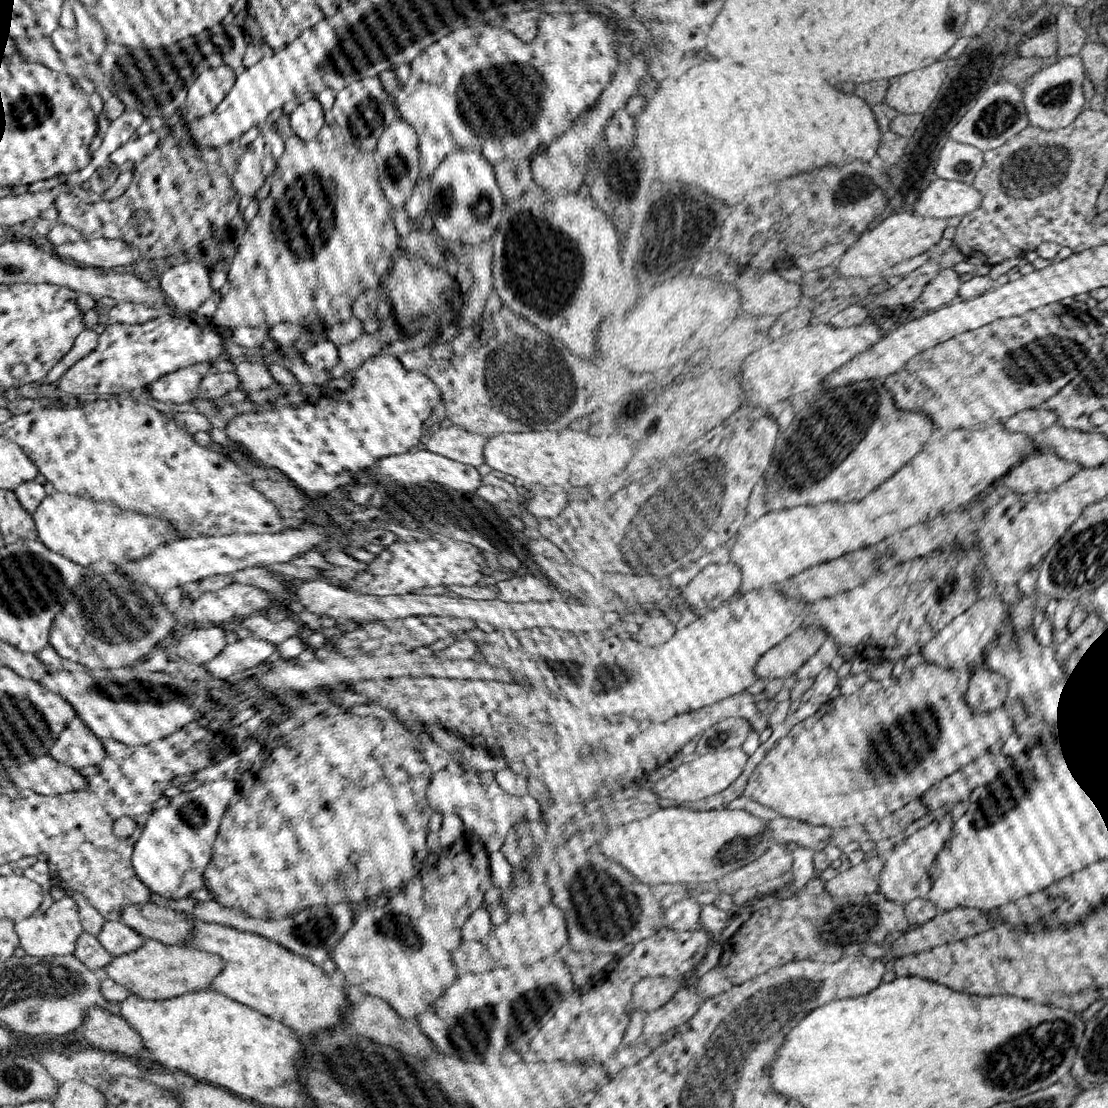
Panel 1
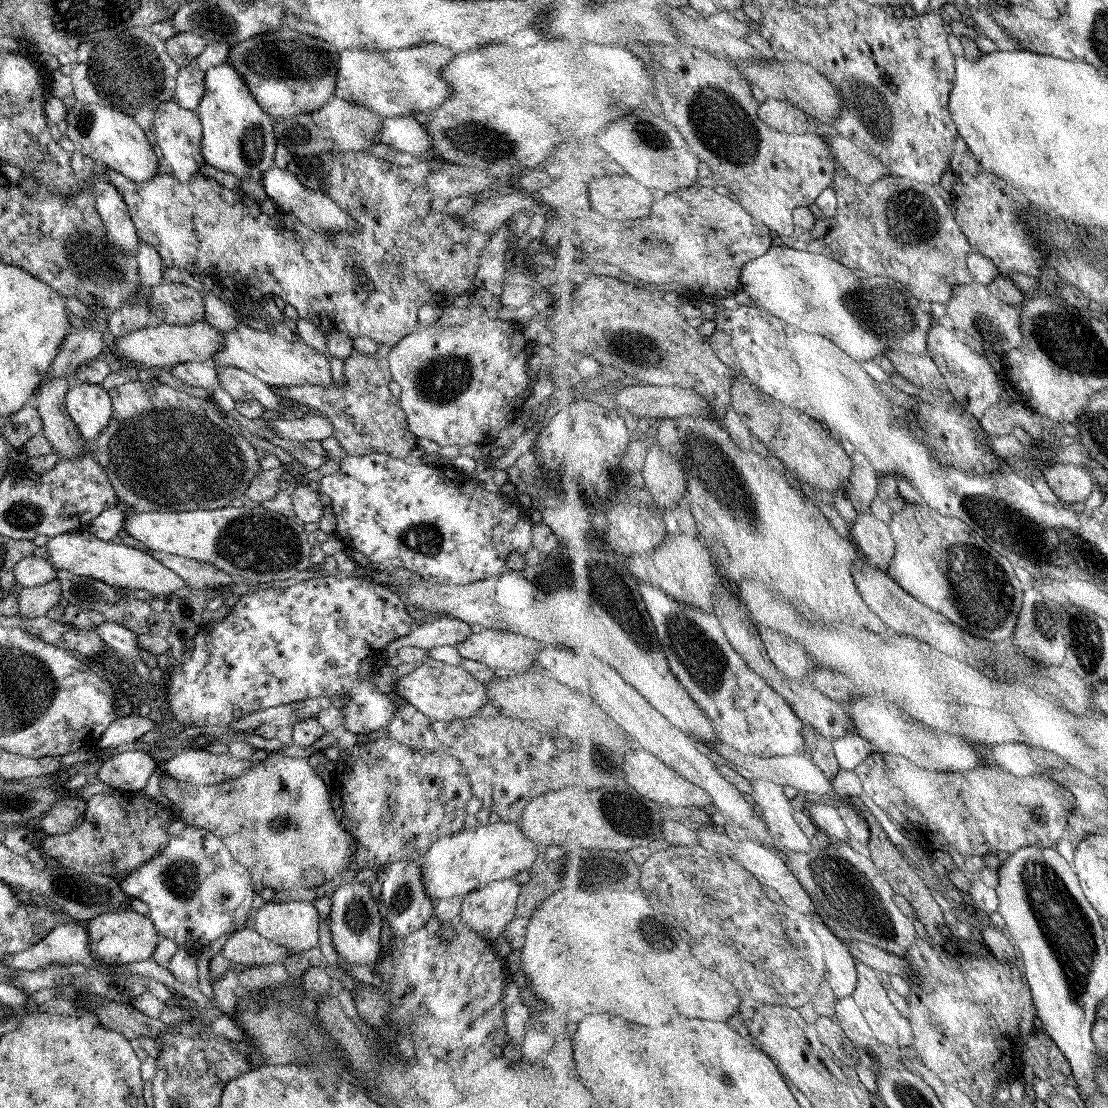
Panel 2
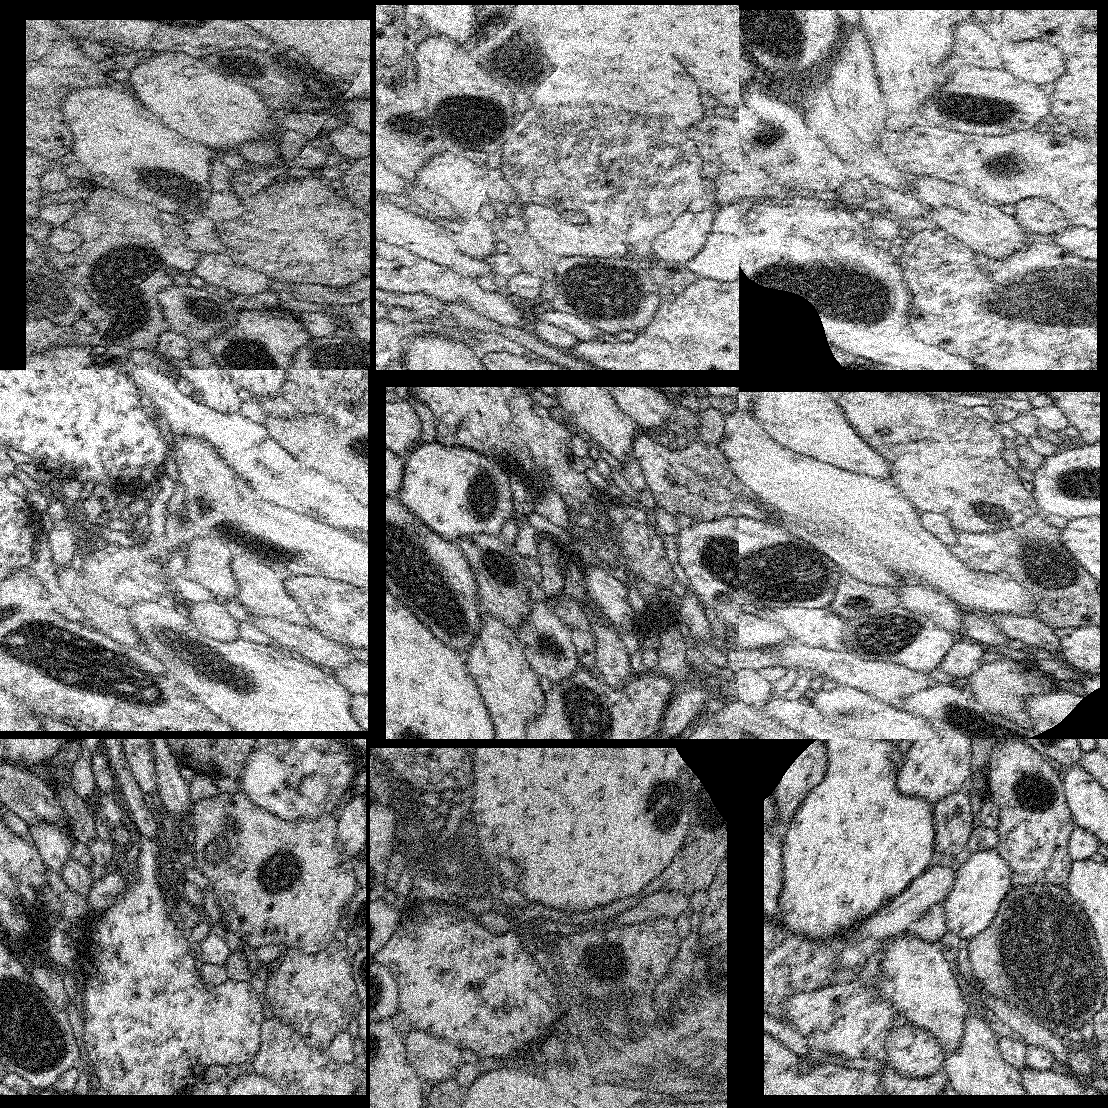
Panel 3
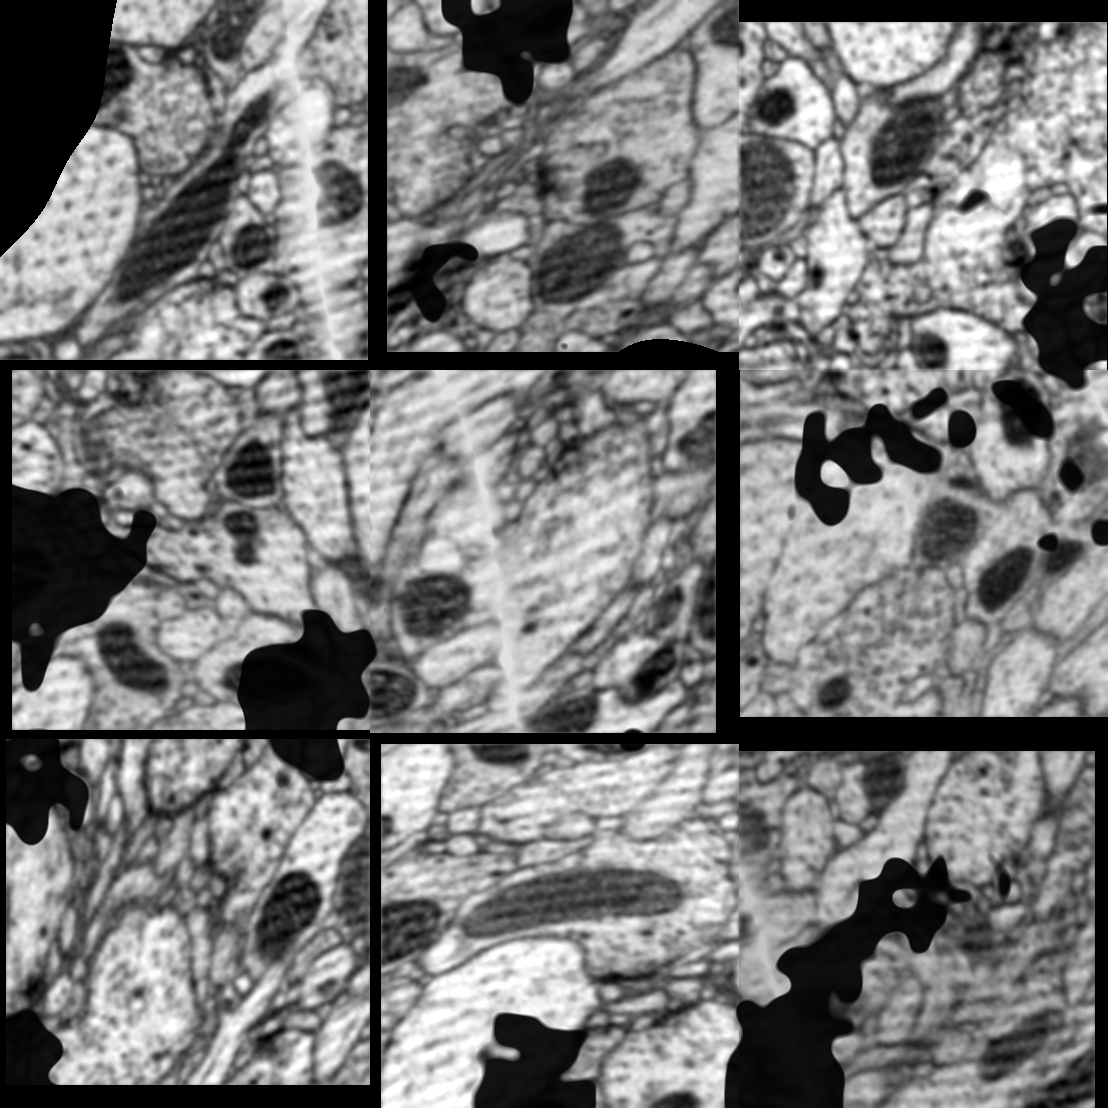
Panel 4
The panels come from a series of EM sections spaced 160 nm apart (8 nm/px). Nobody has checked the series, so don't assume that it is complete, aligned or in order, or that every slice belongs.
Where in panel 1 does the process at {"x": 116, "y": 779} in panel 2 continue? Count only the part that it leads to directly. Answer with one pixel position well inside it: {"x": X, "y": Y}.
{"x": 186, "y": 283}

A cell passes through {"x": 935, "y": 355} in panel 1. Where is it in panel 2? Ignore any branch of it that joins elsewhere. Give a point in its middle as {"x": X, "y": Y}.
{"x": 993, "y": 810}

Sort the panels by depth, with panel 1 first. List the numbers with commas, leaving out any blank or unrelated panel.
1, 4, 3, 2

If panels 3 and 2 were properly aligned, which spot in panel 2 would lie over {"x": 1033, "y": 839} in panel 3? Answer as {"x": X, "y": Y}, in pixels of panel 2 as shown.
{"x": 71, "y": 489}

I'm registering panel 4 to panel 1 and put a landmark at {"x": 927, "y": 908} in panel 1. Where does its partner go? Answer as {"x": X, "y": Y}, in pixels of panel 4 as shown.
{"x": 690, "y": 671}

